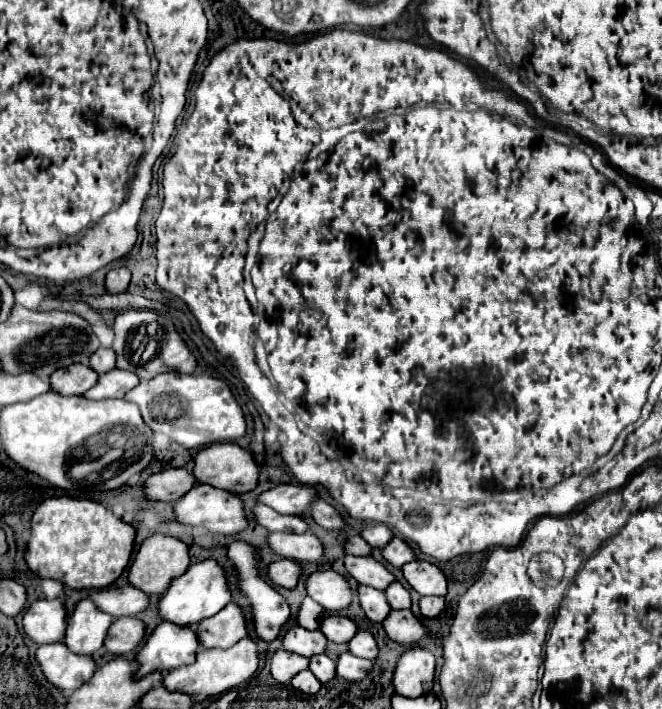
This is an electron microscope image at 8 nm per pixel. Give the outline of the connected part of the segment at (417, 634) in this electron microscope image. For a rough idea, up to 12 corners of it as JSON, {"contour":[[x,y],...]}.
{"contour":[[410,609],[390,611],[382,627],[390,639],[414,645],[428,629]]}

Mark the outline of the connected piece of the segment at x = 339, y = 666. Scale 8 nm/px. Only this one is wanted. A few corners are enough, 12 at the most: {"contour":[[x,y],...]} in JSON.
{"contour":[[342,653],[336,675],[360,681],[372,671],[370,659]]}

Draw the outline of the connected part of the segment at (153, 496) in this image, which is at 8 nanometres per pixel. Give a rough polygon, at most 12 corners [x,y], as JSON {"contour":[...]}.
{"contour":[[188,469],[150,475],[142,493],[148,501],[174,503],[194,485]]}

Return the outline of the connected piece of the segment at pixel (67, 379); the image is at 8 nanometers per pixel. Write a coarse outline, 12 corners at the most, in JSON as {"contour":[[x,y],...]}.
{"contour":[[70,365],[50,375],[60,395],[84,395],[98,381],[88,365]]}

